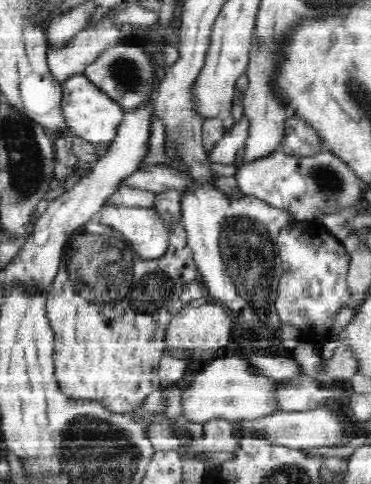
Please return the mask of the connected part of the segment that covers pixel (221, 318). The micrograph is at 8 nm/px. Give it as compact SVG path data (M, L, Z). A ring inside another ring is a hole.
M213 301L192 307L185 305L167 322L164 335L163 352L167 352L172 358L185 360L188 363L203 363L207 359L213 359L231 342L234 333L234 324L229 312Z

